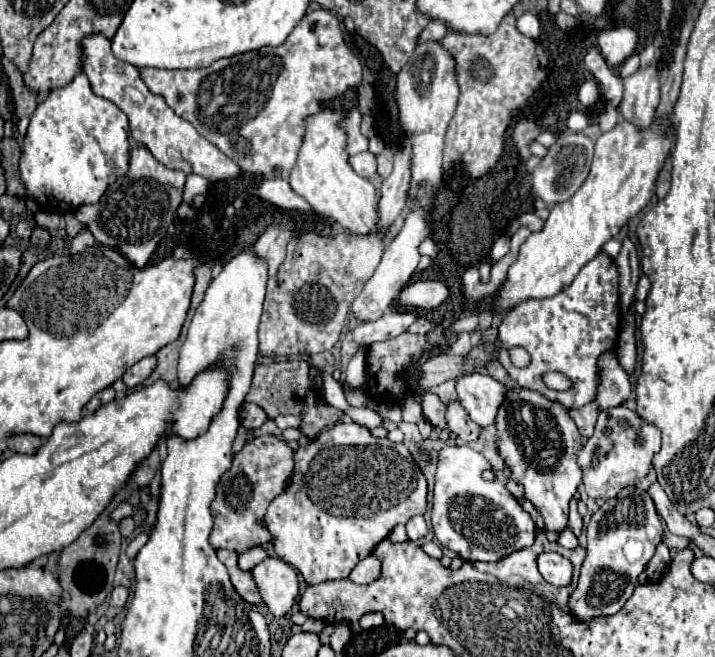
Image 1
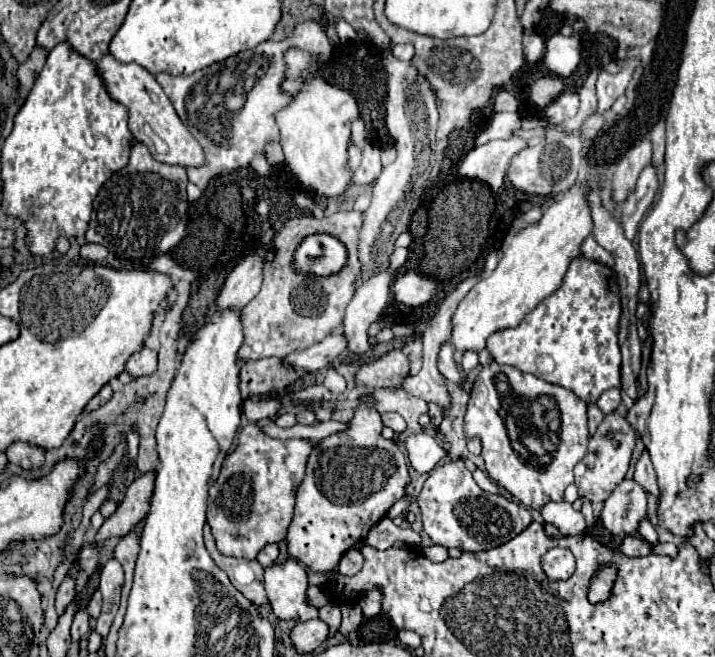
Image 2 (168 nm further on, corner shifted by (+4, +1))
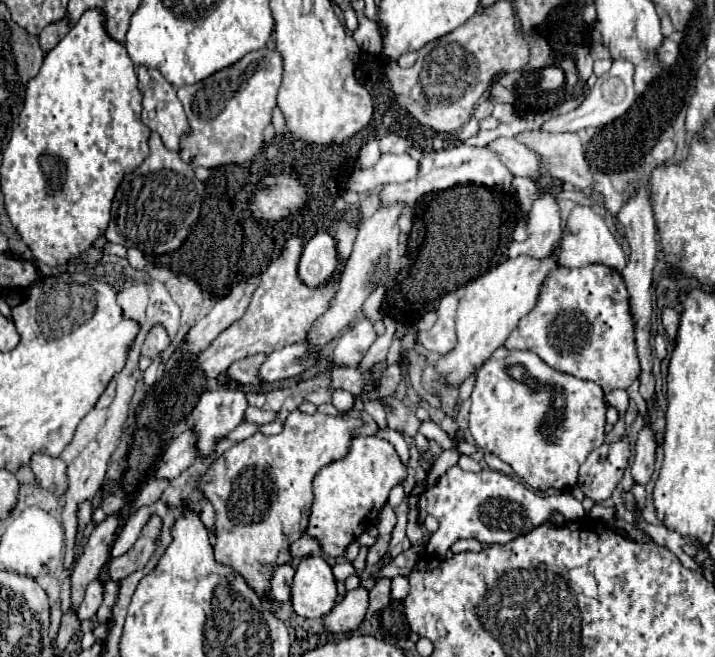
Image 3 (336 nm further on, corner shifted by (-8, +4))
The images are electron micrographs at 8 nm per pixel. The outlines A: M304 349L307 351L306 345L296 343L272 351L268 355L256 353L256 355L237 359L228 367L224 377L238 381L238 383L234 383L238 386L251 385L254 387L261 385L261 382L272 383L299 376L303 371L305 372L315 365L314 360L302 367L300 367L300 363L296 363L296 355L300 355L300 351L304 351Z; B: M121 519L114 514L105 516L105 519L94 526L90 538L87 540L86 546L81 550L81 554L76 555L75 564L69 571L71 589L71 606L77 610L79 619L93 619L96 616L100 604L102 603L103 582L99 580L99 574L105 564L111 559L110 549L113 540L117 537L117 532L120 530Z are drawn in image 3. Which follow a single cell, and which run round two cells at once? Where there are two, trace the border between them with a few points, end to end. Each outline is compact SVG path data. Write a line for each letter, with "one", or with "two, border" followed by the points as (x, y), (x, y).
A: two, border (265, 355), (256, 369), (256, 376), (261, 381)
B: two, border (98, 578), (96, 577), (85, 588), (83, 598), (77, 609)

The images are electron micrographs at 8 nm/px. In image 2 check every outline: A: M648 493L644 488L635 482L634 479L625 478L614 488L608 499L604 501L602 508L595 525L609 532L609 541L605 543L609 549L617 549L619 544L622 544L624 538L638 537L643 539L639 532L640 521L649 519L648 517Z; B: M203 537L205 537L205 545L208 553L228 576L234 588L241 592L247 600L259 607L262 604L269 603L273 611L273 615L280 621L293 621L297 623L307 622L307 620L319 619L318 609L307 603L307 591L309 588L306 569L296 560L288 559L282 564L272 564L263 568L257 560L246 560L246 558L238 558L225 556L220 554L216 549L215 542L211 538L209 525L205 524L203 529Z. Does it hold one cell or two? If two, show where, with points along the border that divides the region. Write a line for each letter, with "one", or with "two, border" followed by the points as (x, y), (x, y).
A: one
B: two, border (264, 568), (262, 571), (262, 582), (268, 602)

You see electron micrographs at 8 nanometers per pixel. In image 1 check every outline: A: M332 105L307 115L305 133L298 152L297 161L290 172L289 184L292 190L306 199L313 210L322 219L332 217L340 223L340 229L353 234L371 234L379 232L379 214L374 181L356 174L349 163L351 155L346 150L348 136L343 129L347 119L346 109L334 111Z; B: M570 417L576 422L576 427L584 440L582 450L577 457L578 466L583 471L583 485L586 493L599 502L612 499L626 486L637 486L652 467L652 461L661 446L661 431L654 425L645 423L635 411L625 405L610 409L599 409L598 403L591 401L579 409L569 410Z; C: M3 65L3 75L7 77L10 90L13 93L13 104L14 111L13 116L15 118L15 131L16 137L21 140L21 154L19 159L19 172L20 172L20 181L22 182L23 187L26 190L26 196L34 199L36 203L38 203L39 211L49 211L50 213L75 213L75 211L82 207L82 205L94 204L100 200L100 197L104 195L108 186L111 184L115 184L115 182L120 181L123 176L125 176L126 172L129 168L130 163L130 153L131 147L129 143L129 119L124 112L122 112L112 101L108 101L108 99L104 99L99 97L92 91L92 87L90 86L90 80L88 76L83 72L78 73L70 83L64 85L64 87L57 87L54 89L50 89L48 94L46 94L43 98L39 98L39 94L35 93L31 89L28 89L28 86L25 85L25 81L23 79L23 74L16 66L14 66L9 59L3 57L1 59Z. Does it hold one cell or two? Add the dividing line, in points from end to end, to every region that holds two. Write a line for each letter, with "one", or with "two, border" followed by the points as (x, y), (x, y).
A: one
B: two, border (601, 410), (596, 419), (593, 432), (584, 441)
C: two, border (40, 99), (29, 119), (25, 134), (21, 140)

